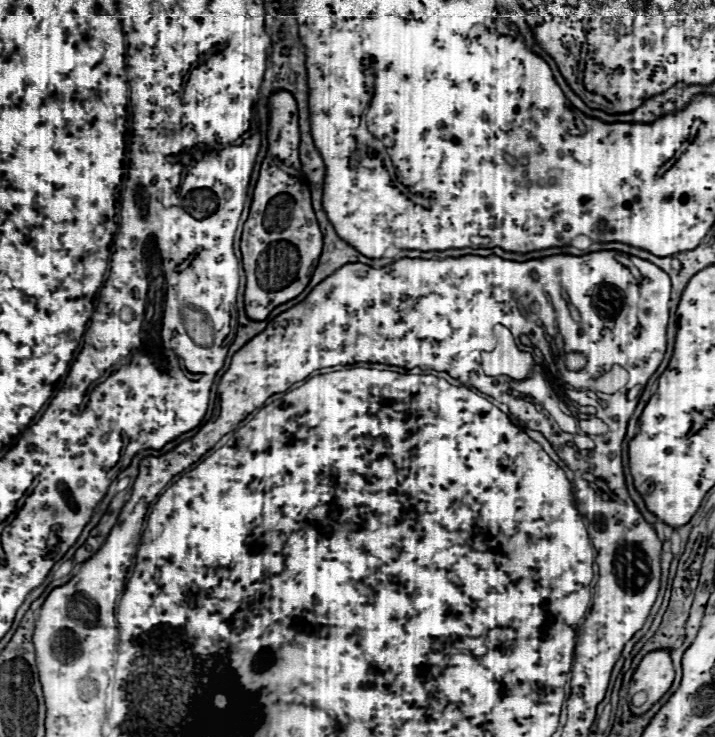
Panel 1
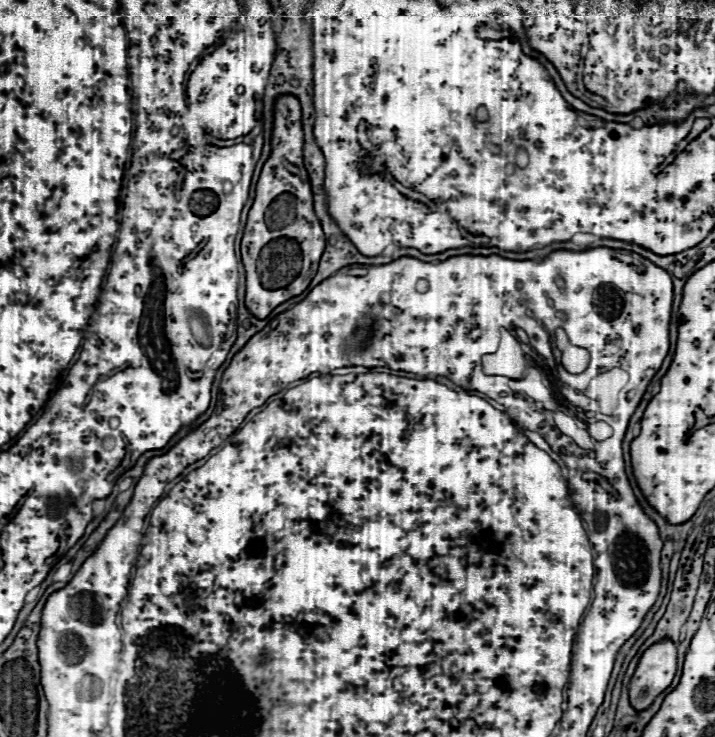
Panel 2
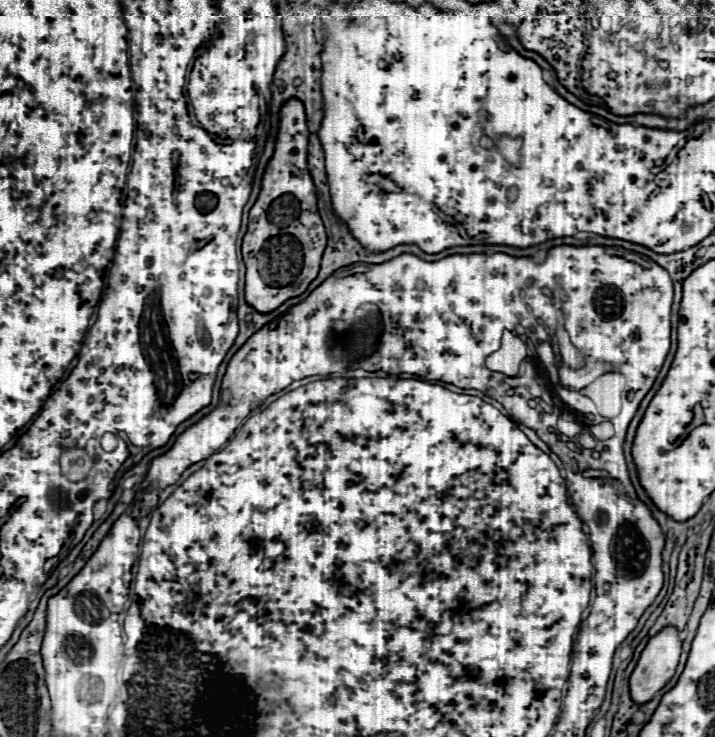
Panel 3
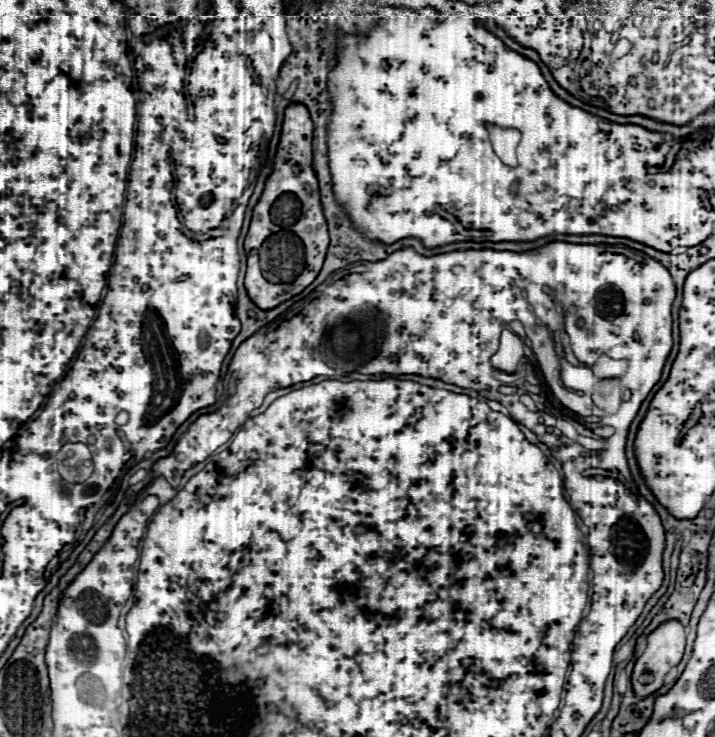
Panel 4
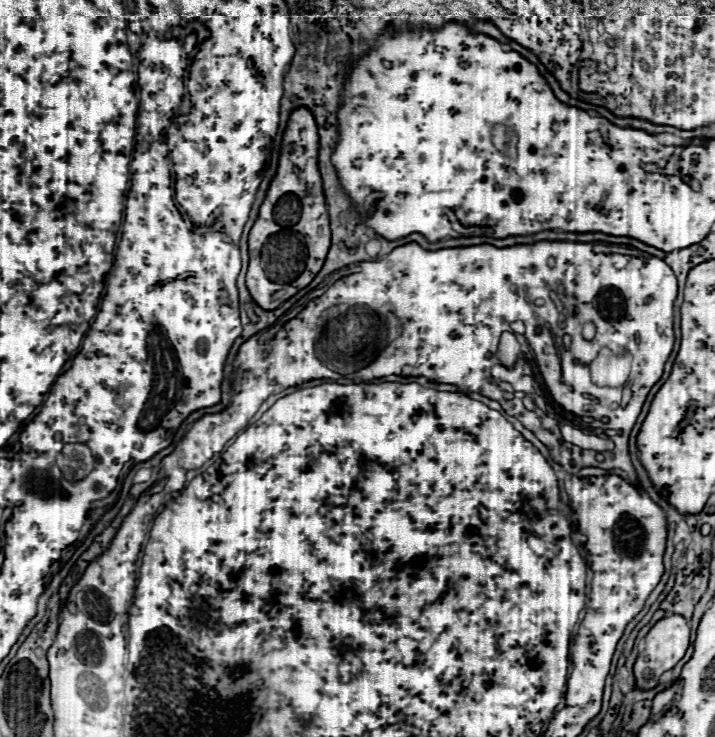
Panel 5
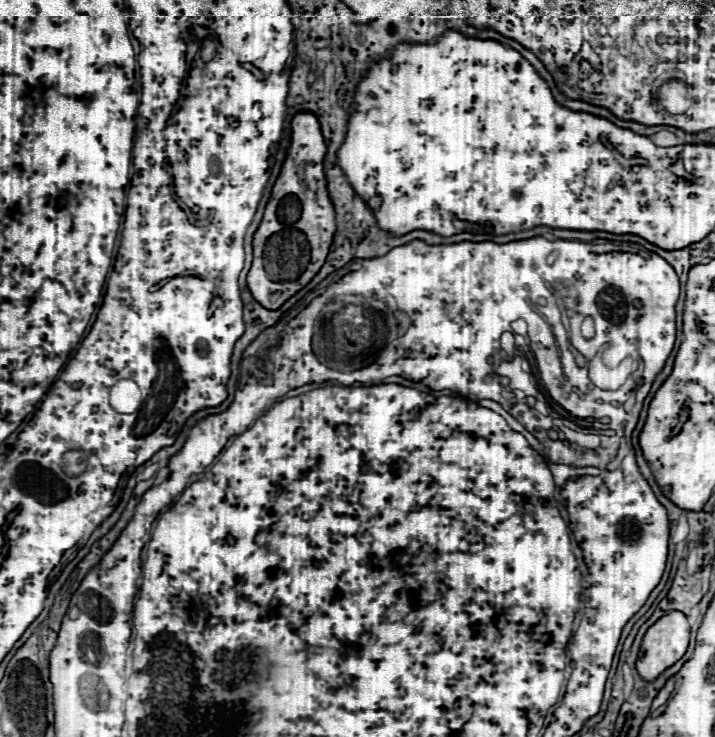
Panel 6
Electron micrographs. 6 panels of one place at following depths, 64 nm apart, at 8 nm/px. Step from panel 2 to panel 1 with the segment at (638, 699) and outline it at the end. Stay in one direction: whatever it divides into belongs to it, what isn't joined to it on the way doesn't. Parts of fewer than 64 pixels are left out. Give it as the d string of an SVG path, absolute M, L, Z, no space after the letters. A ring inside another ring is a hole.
M656 650L644 656L638 670L632 676L628 690L628 704L634 716L648 712L672 686L674 666L670 652Z

